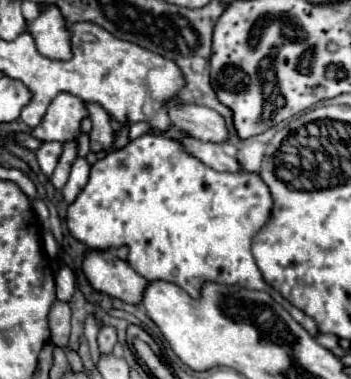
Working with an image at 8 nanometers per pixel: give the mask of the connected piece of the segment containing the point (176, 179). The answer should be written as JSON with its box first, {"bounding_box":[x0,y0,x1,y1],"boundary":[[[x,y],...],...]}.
{"bounding_box":[67,135,319,335],"boundary":[[[143,135],[143,137],[135,139],[135,141],[131,141],[127,147],[115,149],[115,151],[107,153],[103,159],[99,159],[99,161],[91,167],[89,183],[87,183],[85,189],[79,193],[79,197],[75,199],[75,203],[69,205],[69,211],[67,211],[67,227],[69,227],[71,235],[73,235],[75,239],[79,239],[81,243],[85,243],[89,249],[103,251],[103,249],[109,249],[109,247],[127,245],[127,247],[129,247],[129,259],[127,259],[127,261],[129,261],[129,265],[131,265],[141,277],[145,277],[147,281],[159,279],[159,281],[175,283],[177,287],[181,287],[183,291],[187,291],[191,297],[199,297],[199,285],[201,285],[203,281],[207,281],[207,279],[217,281],[217,283],[227,283],[227,285],[243,285],[243,287],[247,287],[247,289],[265,289],[265,291],[269,291],[269,295],[271,295],[279,305],[283,305],[283,307],[291,313],[291,317],[293,317],[299,325],[303,325],[311,335],[317,335],[319,331],[317,331],[315,321],[313,321],[311,317],[307,317],[301,309],[293,307],[287,299],[283,299],[277,291],[273,291],[273,289],[265,283],[265,279],[263,279],[263,275],[261,275],[261,271],[259,271],[259,267],[255,265],[255,259],[253,259],[253,255],[251,255],[251,239],[253,239],[253,235],[267,223],[271,205],[273,205],[273,199],[271,199],[271,193],[269,193],[269,187],[261,181],[261,177],[259,177],[257,173],[247,173],[247,171],[219,173],[219,171],[215,171],[215,169],[203,165],[203,163],[197,161],[195,157],[183,153],[183,149],[181,149],[181,145],[179,145],[177,141],[167,139],[167,137],[157,137],[157,135]]]}

